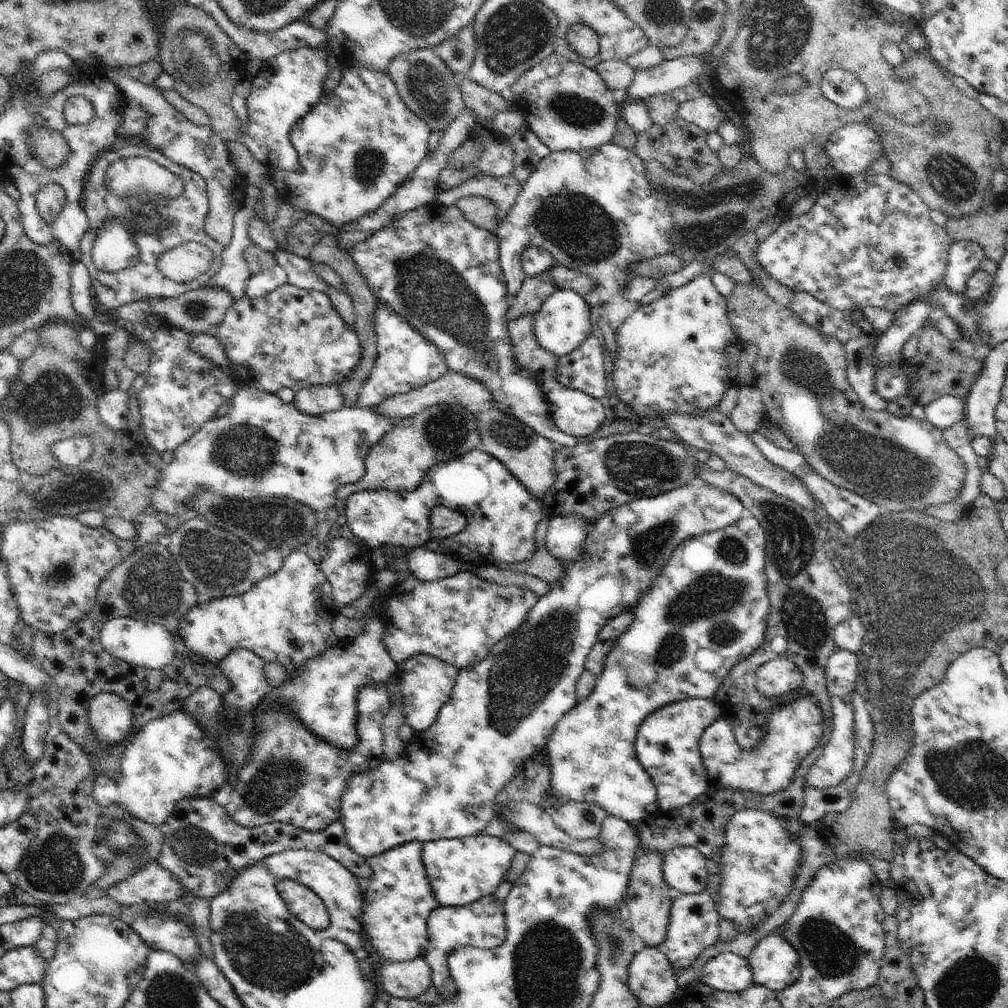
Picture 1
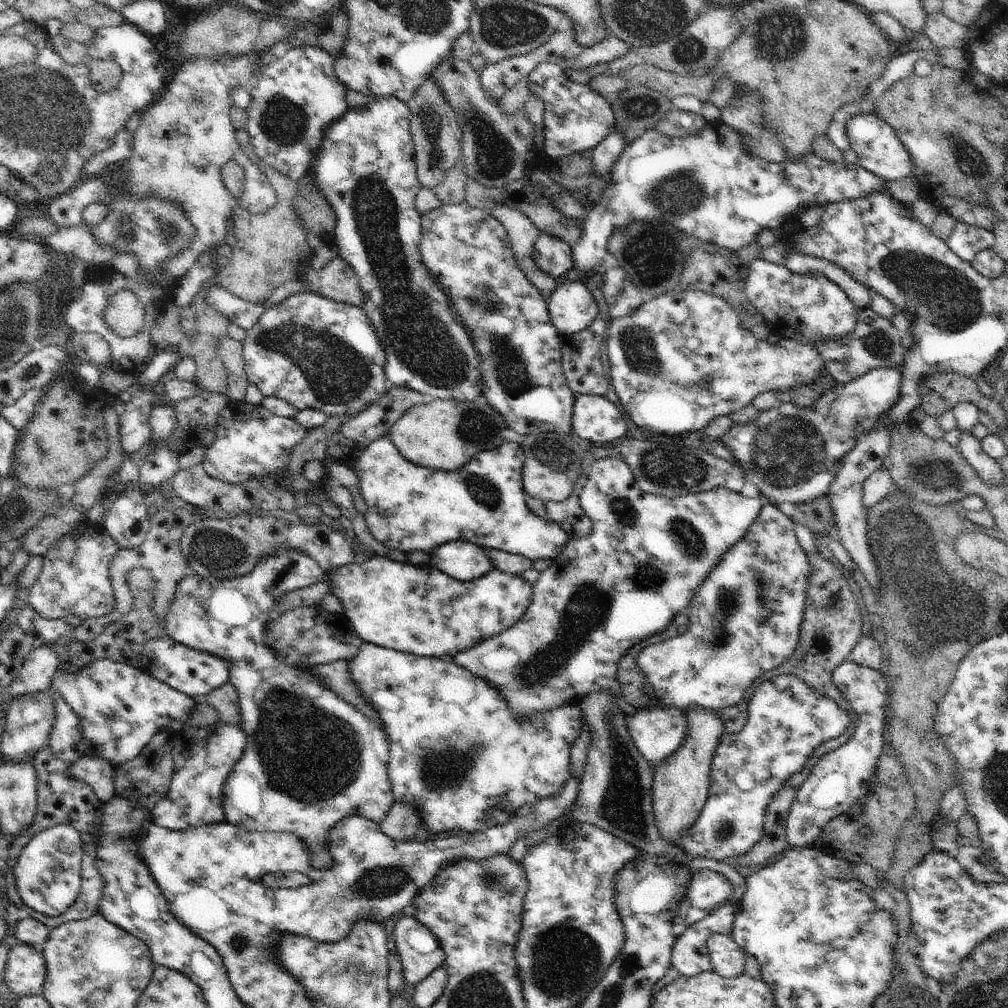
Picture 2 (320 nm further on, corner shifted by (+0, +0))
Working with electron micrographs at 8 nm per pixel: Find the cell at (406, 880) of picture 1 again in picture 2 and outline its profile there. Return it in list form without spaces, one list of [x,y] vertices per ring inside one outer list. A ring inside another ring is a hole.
[[[412,911],[396,923],[393,936],[406,985],[418,986],[445,964],[447,956],[438,937]]]

